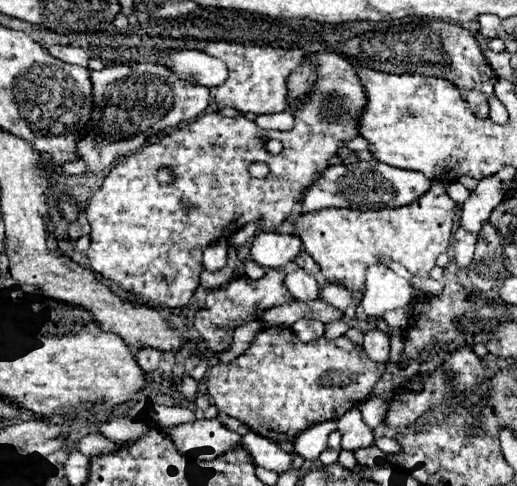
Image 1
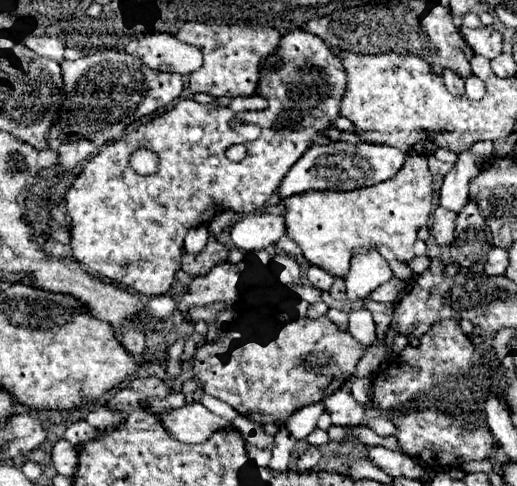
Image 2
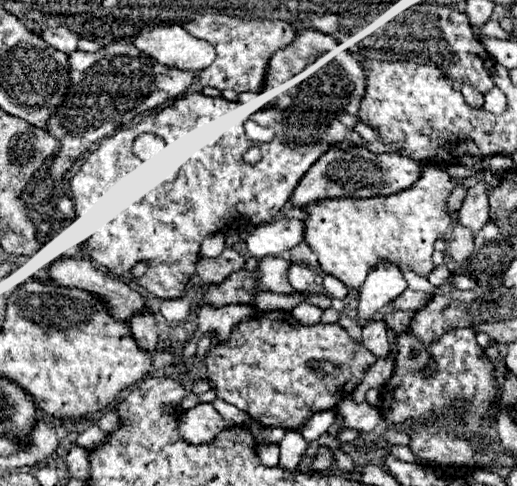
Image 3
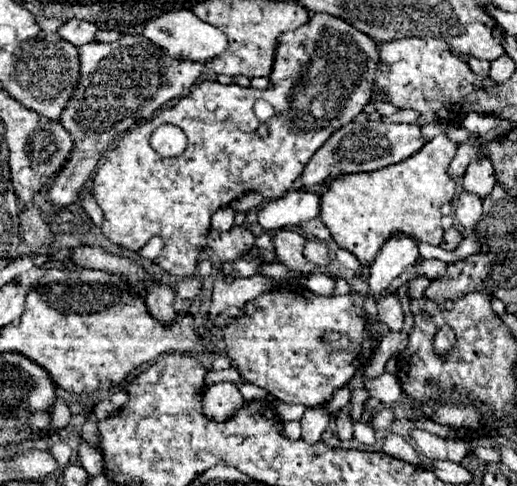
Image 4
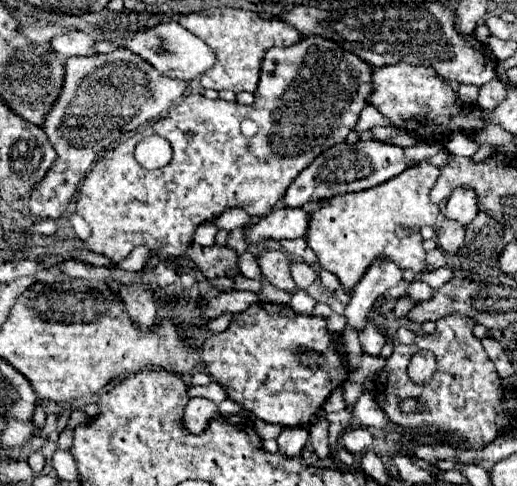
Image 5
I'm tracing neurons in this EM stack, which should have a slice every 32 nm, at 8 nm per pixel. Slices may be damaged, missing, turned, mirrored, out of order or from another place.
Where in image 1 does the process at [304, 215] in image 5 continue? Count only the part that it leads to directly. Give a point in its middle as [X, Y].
[270, 250]

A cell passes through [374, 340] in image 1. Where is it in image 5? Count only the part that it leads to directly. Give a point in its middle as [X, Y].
[372, 342]

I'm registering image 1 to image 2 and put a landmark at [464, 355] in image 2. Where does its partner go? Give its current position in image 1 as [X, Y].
[478, 379]

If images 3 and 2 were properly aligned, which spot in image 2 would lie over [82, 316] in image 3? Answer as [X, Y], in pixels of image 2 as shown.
[71, 317]

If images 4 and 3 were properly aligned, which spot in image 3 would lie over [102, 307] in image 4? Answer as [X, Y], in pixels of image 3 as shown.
[86, 323]

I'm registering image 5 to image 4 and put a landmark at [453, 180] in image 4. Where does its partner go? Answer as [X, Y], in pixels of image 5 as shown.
[437, 204]

